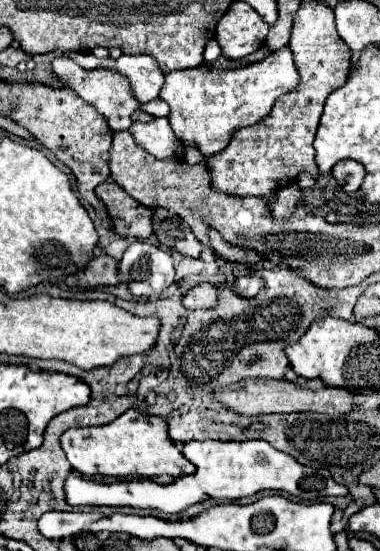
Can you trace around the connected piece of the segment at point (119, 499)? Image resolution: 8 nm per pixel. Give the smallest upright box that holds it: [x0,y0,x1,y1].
[66,441,348,513]

